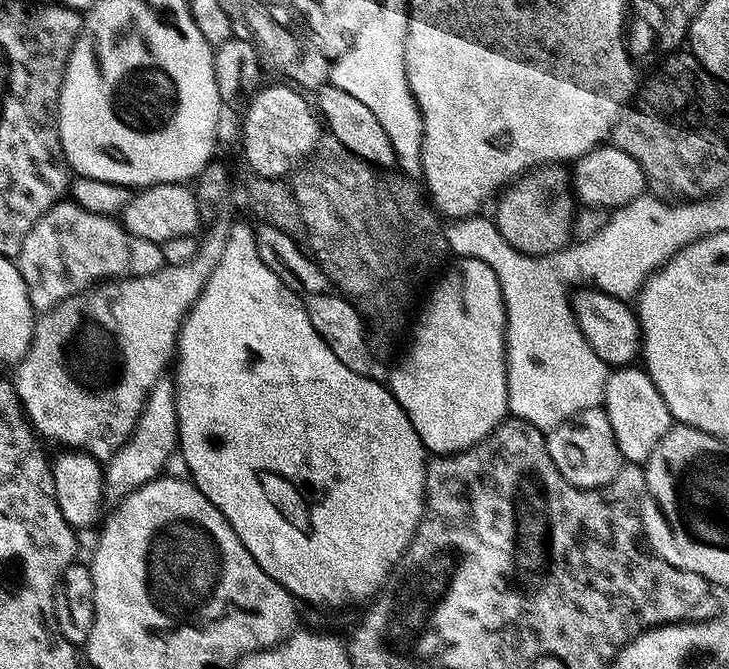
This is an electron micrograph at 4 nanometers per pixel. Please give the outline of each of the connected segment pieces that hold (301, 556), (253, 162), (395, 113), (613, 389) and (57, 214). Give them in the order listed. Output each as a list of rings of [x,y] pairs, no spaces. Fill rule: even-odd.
[[[233,223],[222,262],[218,262],[214,274],[210,274],[210,282],[206,282],[202,294],[192,304],[192,309],[180,325],[174,360],[180,431],[178,451],[186,458],[188,475],[196,489],[206,494],[214,506],[218,506],[226,522],[230,522],[234,534],[238,534],[242,546],[250,550],[258,566],[262,566],[262,570],[266,570],[274,582],[281,584],[291,596],[303,603],[305,600],[308,604],[321,604],[324,608],[363,605],[389,583],[388,575],[392,567],[395,569],[399,565],[402,554],[412,544],[420,519],[424,517],[424,483],[428,469],[426,449],[410,418],[406,418],[402,406],[385,385],[383,388],[378,381],[371,380],[371,375],[355,372],[350,370],[350,366],[342,366],[342,362],[338,362],[334,350],[322,342],[322,334],[318,334],[318,330],[314,330],[314,325],[310,323],[305,301],[286,288],[277,274],[258,256],[255,236],[253,225]]]
[[[288,84],[265,85],[248,102],[244,114],[242,146],[252,172],[268,179],[279,179],[293,171],[300,158],[308,155],[320,138],[320,120],[301,91]]]
[[[394,14],[390,18],[385,18],[371,26],[371,31],[377,33],[374,38],[371,36],[360,36],[352,48],[342,56],[334,60],[330,68],[330,82],[338,86],[338,90],[346,90],[346,94],[358,98],[358,102],[364,103],[378,118],[382,125],[382,130],[386,130],[386,138],[390,138],[390,146],[394,146],[395,167],[403,175],[413,178],[423,177],[422,170],[422,138],[424,137],[424,119],[420,113],[418,102],[410,90],[410,82],[406,78],[406,54],[404,53],[404,43],[408,33],[408,18],[404,14]]]
[[[620,366],[609,371],[602,407],[610,418],[610,430],[614,430],[614,442],[618,442],[620,455],[629,464],[647,465],[650,454],[654,454],[658,442],[662,442],[664,435],[674,426],[670,410],[662,394],[658,394],[658,386],[654,386],[654,382],[640,366]]]
[[[61,202],[42,214],[30,234],[26,234],[18,257],[28,297],[40,314],[49,312],[66,298],[89,291],[97,282],[154,274],[164,265],[159,244],[130,234],[119,219],[90,214],[90,210],[82,210],[75,202]]]

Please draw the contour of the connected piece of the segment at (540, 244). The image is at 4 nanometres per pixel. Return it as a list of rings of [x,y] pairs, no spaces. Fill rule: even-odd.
[[[545,164],[517,176],[499,193],[495,204],[494,219],[498,230],[502,238],[506,238],[510,246],[514,246],[514,250],[527,256],[549,256],[569,247],[572,240],[572,218],[578,204],[574,199],[567,167]]]

